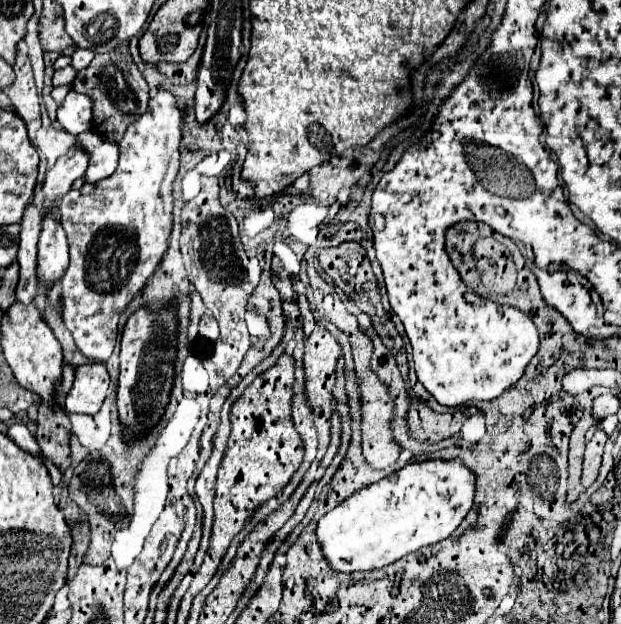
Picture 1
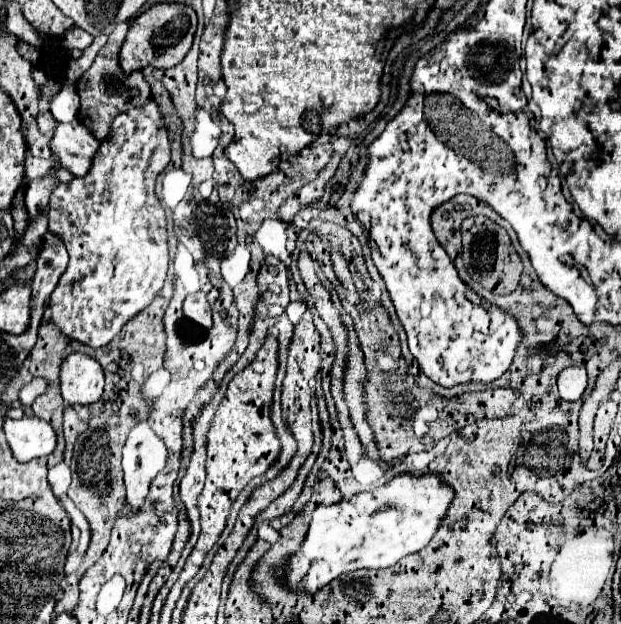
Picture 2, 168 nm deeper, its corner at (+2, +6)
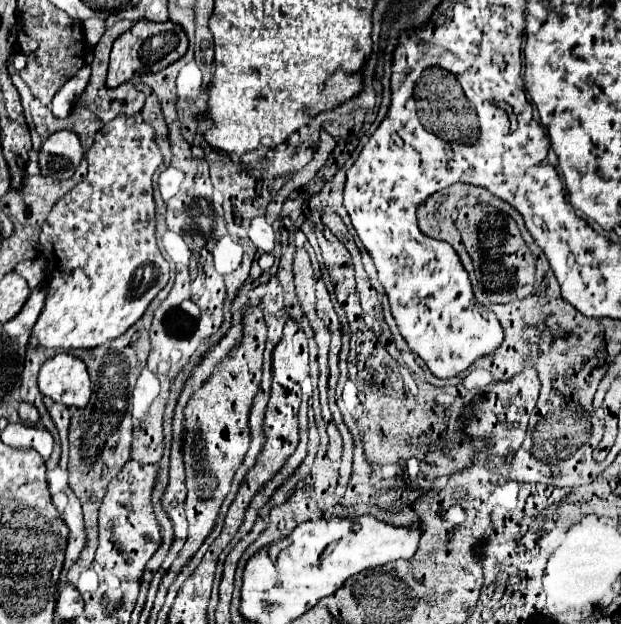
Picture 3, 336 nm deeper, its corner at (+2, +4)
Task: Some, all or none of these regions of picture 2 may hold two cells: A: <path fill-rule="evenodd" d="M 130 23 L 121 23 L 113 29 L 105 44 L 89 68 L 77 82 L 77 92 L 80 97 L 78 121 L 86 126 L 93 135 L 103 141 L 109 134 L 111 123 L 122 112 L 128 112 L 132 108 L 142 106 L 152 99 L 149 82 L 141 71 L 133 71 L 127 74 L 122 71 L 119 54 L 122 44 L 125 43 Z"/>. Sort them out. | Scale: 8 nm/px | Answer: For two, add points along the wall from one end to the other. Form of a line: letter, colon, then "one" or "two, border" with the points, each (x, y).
A: one

